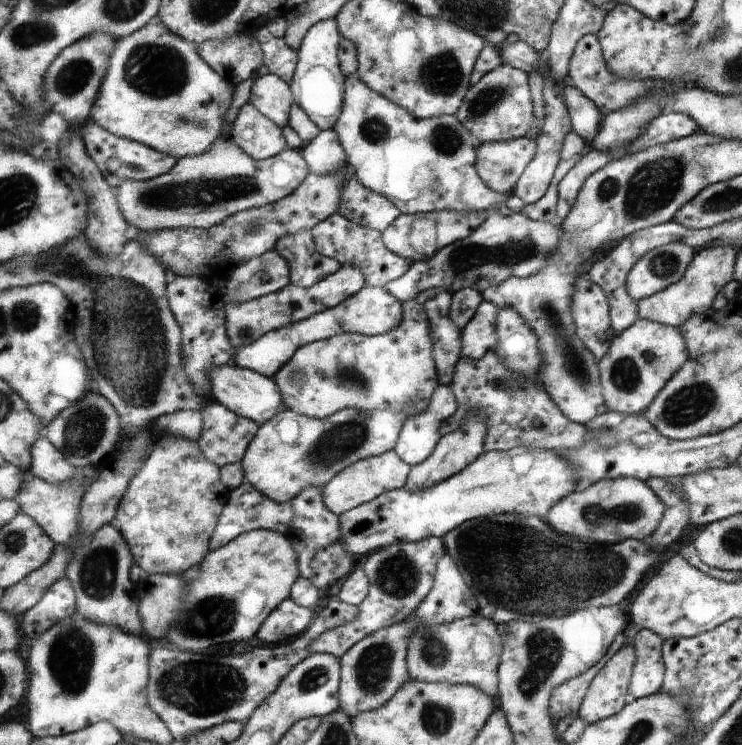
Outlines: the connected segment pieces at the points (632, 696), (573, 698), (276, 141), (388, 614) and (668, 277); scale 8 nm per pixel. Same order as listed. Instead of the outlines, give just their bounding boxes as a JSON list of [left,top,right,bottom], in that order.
[[628,629,664,702],[551,633,625,719],[229,103,287,160],[308,537,444,658],[626,242,694,301]]

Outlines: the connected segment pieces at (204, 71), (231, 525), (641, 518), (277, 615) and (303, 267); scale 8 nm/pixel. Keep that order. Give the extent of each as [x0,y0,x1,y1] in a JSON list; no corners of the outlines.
[[92,20,235,160],[210,479,295,551],[544,477,666,545],[256,597,312,644],[275,230,341,288]]

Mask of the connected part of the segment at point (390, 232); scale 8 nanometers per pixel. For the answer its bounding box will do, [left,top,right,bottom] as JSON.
[380,214,428,262]

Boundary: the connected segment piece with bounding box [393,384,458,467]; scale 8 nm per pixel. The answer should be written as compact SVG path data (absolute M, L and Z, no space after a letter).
M439 384L427 407L410 416L398 435L399 442L393 449L408 466L422 464L437 448L443 438L439 429L458 408L458 400L450 385Z

